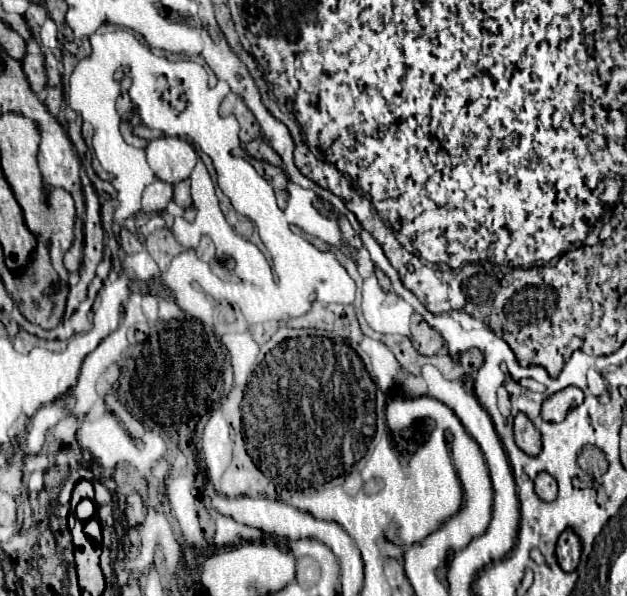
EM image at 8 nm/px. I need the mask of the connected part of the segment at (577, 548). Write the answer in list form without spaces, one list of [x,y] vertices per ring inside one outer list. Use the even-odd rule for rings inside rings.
[[[565,529],[557,541],[557,561],[563,571],[573,571],[579,565],[581,557],[581,541],[575,531]]]

